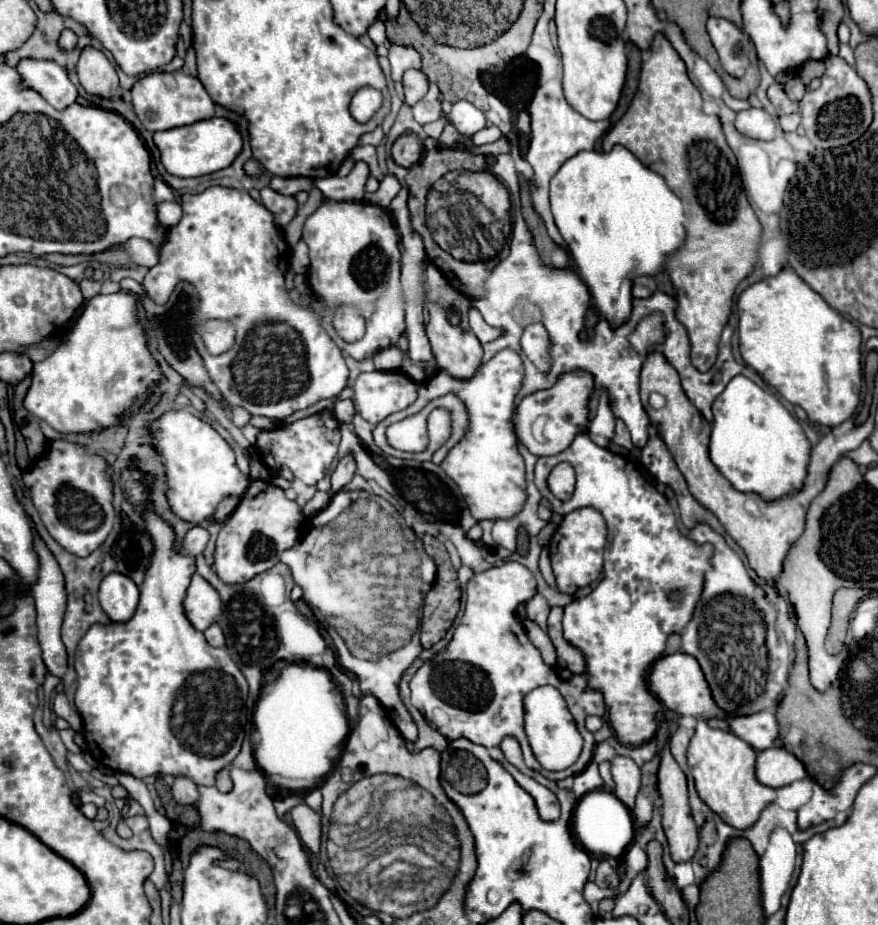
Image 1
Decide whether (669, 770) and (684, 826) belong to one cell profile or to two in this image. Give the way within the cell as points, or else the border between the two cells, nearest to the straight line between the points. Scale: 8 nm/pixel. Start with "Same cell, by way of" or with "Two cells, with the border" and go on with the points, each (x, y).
Same cell, by way of (674, 798)

